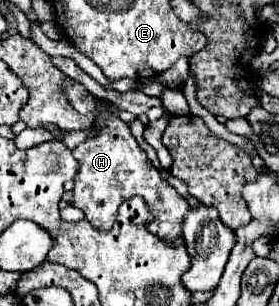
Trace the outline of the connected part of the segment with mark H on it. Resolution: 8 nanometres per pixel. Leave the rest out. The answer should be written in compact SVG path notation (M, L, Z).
M63 82L61 90L65 92L69 104L79 114L93 114L95 120L99 120L101 116L105 118L105 126L95 136L87 138L73 150L73 158L79 162L79 172L75 176L75 188L73 188L73 196L75 196L73 206L83 210L85 218L97 230L109 230L115 222L119 204L133 196L141 196L145 198L149 210L155 214L155 220L149 222L149 230L167 242L177 240L177 236L181 236L183 216L189 210L187 200L179 196L177 190L159 176L159 170L151 164L147 154L137 146L129 126L123 120L119 120L115 114L97 112L99 100L91 92L87 92L81 82Z

